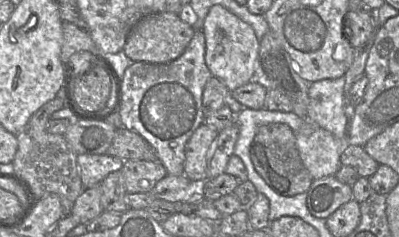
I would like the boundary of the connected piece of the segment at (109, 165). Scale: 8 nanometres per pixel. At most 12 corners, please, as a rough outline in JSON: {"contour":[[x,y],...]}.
{"contour":[[79,154],[84,189],[100,185],[124,160],[110,154]]}

